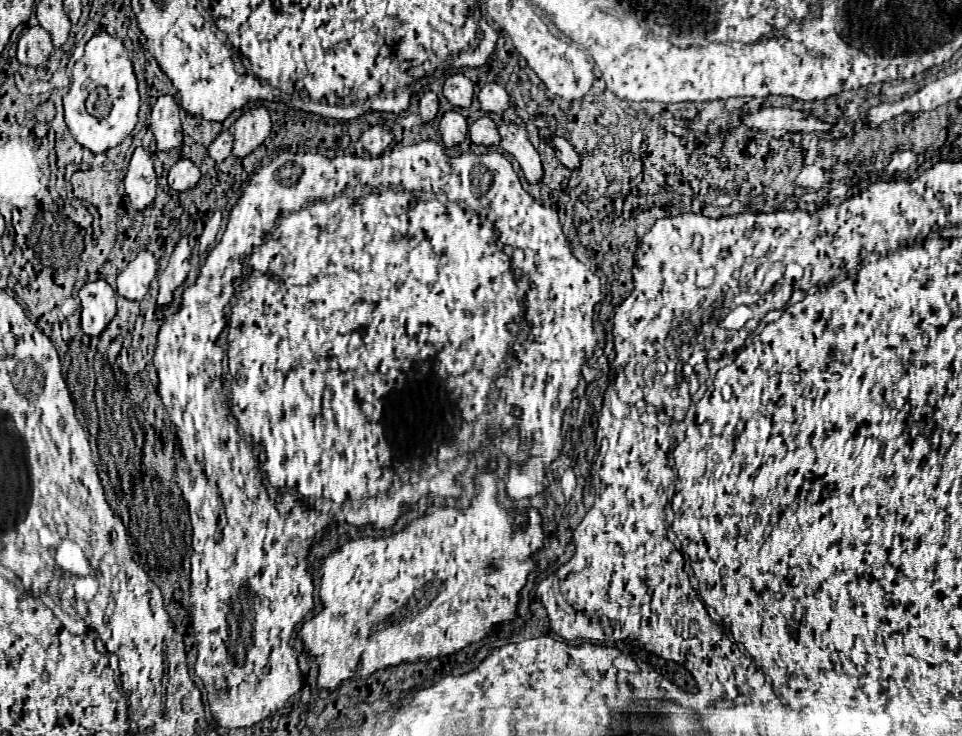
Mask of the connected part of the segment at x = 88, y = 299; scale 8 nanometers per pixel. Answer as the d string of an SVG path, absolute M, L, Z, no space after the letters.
M106 281L86 283L80 293L82 301L82 329L90 337L98 337L116 315L116 297Z

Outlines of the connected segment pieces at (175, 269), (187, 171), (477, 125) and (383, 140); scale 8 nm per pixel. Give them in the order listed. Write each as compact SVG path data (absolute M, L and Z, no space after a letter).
M182 235L178 245L174 247L174 253L166 265L166 269L160 273L160 293L158 293L158 303L168 305L172 301L172 293L176 287L180 287L190 271L190 245L188 245L188 235Z
M180 159L168 173L168 185L174 189L174 191L186 191L186 189L192 189L200 179L200 171L198 167L188 161L188 159Z
M480 117L476 119L470 127L470 139L476 143L476 145L494 145L494 143L500 143L500 135L498 135L498 127L496 123L490 119L490 117Z
M374 125L374 127L370 127L368 131L364 131L362 133L362 137L360 137L360 143L364 145L364 149L366 151L370 151L372 155L380 155L390 143L392 143L392 133L388 131L388 129L384 129L384 127L380 127L380 125Z

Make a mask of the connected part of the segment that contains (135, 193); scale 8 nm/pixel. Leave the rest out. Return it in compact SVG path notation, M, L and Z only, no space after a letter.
M136 147L136 151L132 153L124 177L124 187L130 203L140 211L152 205L156 197L156 173L150 155L142 147Z

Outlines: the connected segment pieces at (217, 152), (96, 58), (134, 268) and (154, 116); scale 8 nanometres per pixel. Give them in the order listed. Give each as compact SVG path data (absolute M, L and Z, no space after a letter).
M222 131L208 147L208 153L210 157L216 161L216 163L222 163L230 153L232 153L232 133L230 131Z
M98 33L86 43L84 57L76 61L70 91L64 97L64 115L72 137L92 153L104 153L110 147L118 147L138 121L138 105L138 83L128 51L120 39Z
M140 251L136 259L132 259L126 269L118 275L116 285L118 285L118 295L138 301L148 293L150 281L156 277L158 271L158 261L150 251Z
M170 95L158 97L156 105L150 113L150 129L156 137L156 145L160 151L170 151L182 145L182 127L178 117L178 103Z

